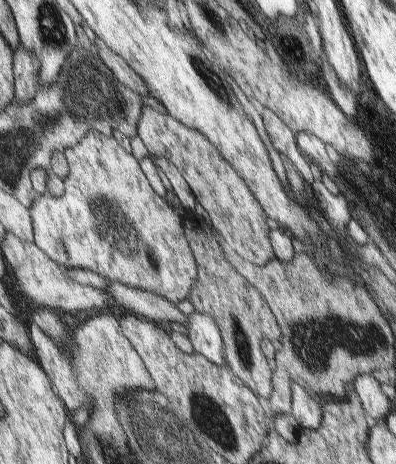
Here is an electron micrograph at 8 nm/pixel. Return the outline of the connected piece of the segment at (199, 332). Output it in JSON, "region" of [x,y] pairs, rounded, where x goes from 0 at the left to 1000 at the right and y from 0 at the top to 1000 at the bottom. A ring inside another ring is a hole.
{"region":[[[487,670],[470,685],[477,696],[467,700],[475,716],[485,711],[487,759],[515,767],[528,780],[540,787],[568,787],[568,774],[561,759],[561,739],[551,728],[551,711],[538,696],[530,696],[535,685],[523,679],[503,677]]]}

